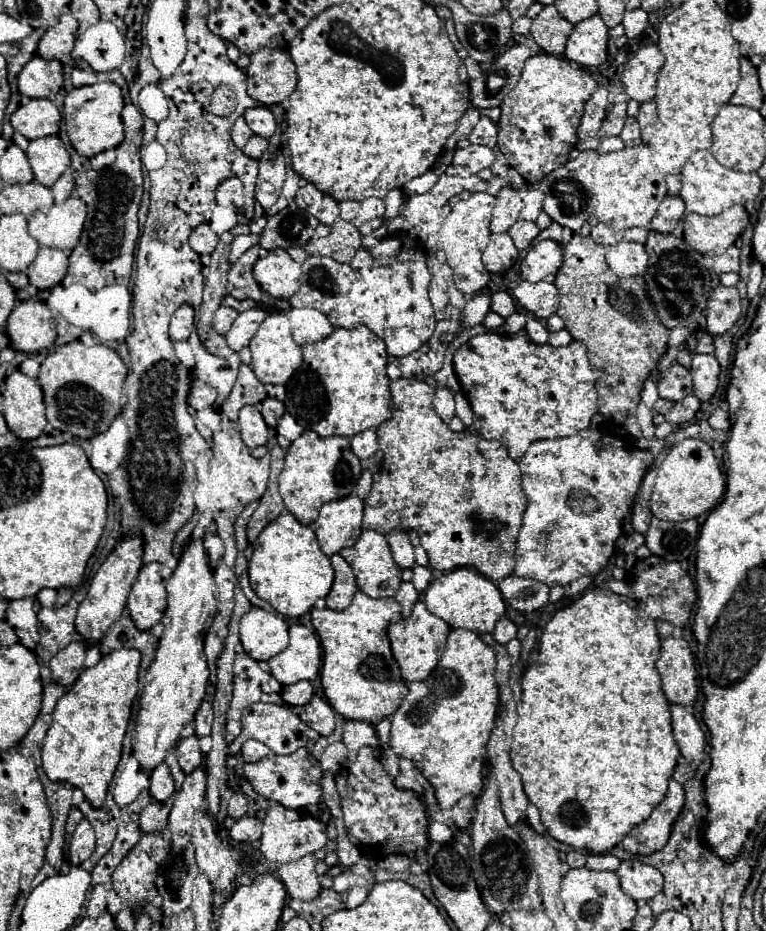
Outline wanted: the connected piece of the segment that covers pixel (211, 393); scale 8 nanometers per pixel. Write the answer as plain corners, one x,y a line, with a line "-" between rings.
195,381
195,385
191,387
191,393
189,393
189,405
199,411
199,409
211,409
215,405
215,399
217,399
217,391
203,383
203,381

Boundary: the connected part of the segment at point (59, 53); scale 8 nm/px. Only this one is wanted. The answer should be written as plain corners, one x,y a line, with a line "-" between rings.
65,11
61,15
61,21
45,31
38,43
37,53
44,59
66,62
74,48
77,27
79,25
75,25
75,15
71,11

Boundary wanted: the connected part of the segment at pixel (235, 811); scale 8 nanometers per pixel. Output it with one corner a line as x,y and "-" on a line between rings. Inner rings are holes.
235,793
235,795
231,797
231,801
229,801
227,815
237,821
237,819
241,819
241,817
245,815
245,811
247,811
247,801
245,801
245,797
243,797
241,793

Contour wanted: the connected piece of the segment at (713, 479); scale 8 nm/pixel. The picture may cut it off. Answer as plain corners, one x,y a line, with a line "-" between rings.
683,439
675,443
657,471
653,497
649,501
651,513
665,521
687,521
699,517
717,505
725,489
723,475
717,467
713,449
701,439

